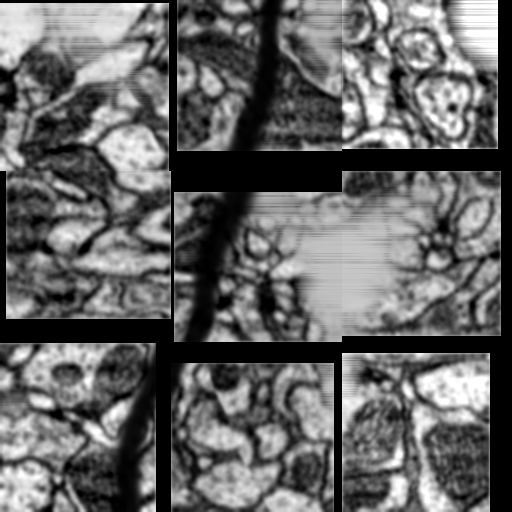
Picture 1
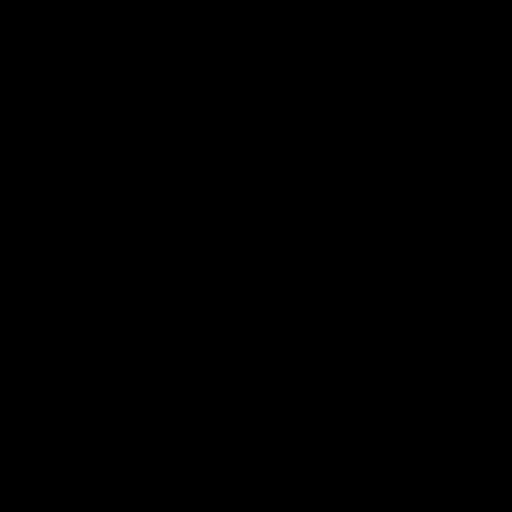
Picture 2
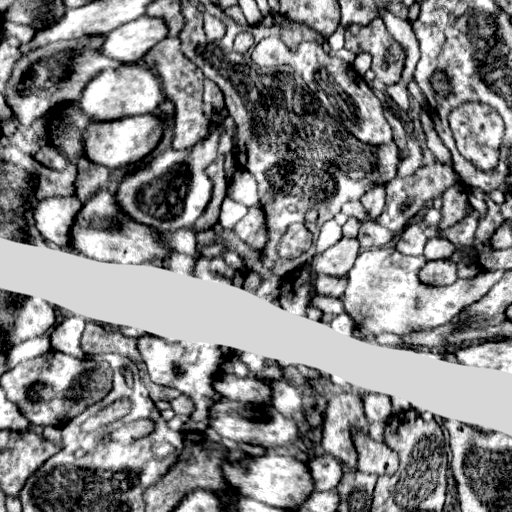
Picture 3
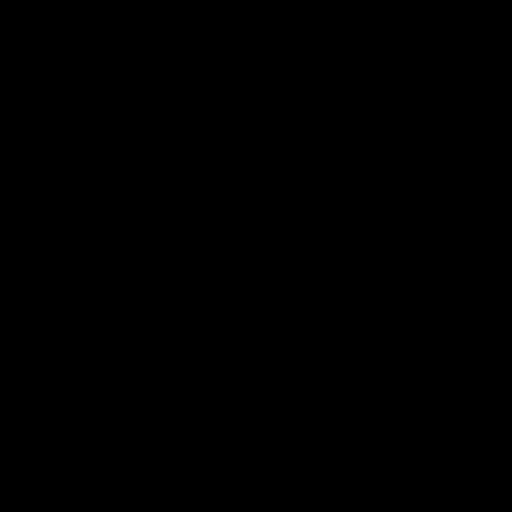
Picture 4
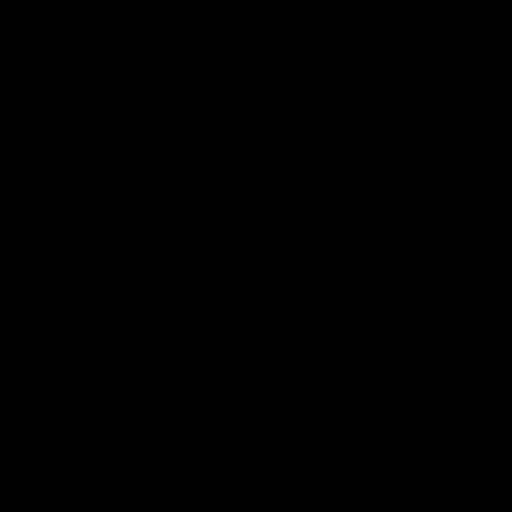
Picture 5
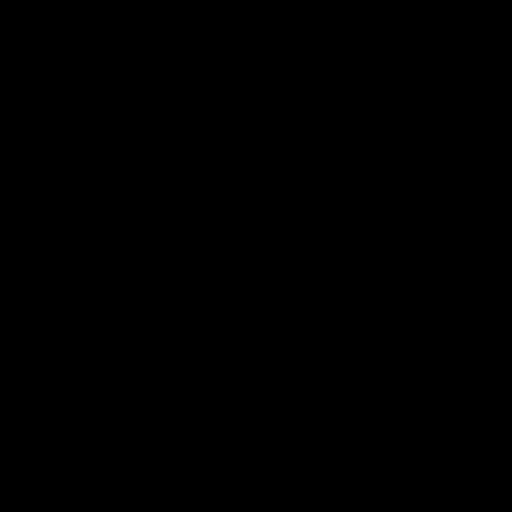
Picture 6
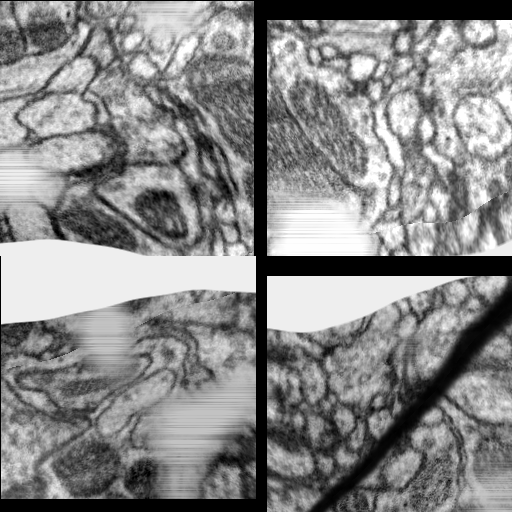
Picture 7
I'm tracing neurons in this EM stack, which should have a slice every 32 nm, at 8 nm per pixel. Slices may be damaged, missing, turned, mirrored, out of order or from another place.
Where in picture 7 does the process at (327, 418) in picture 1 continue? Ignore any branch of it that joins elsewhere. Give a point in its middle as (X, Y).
(404, 465)

